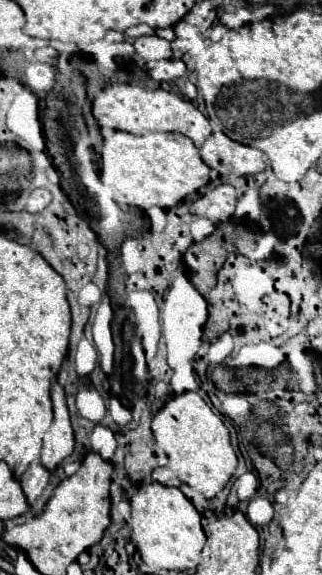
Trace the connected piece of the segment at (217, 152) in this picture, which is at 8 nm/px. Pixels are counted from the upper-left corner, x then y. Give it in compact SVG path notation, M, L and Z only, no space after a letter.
M213 132L199 148L201 160L219 176L253 176L265 168L265 158L259 150L227 138L223 132Z

